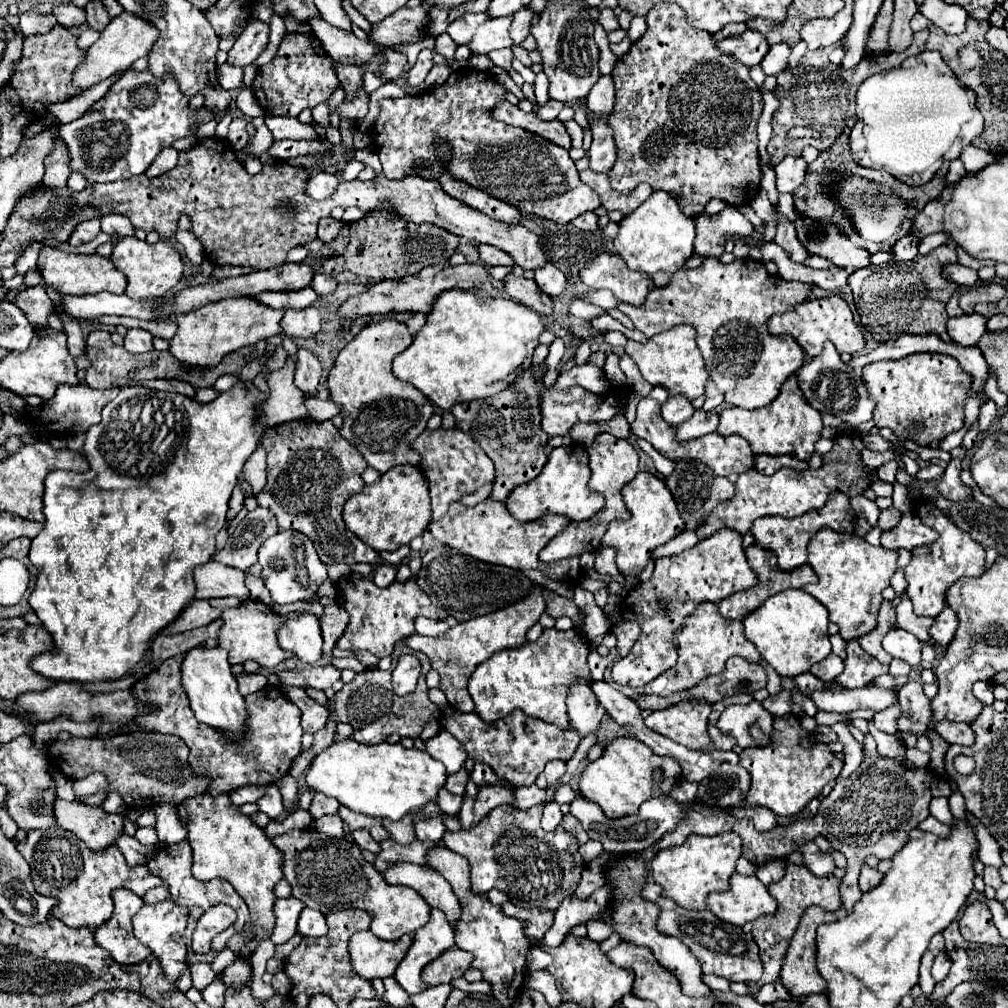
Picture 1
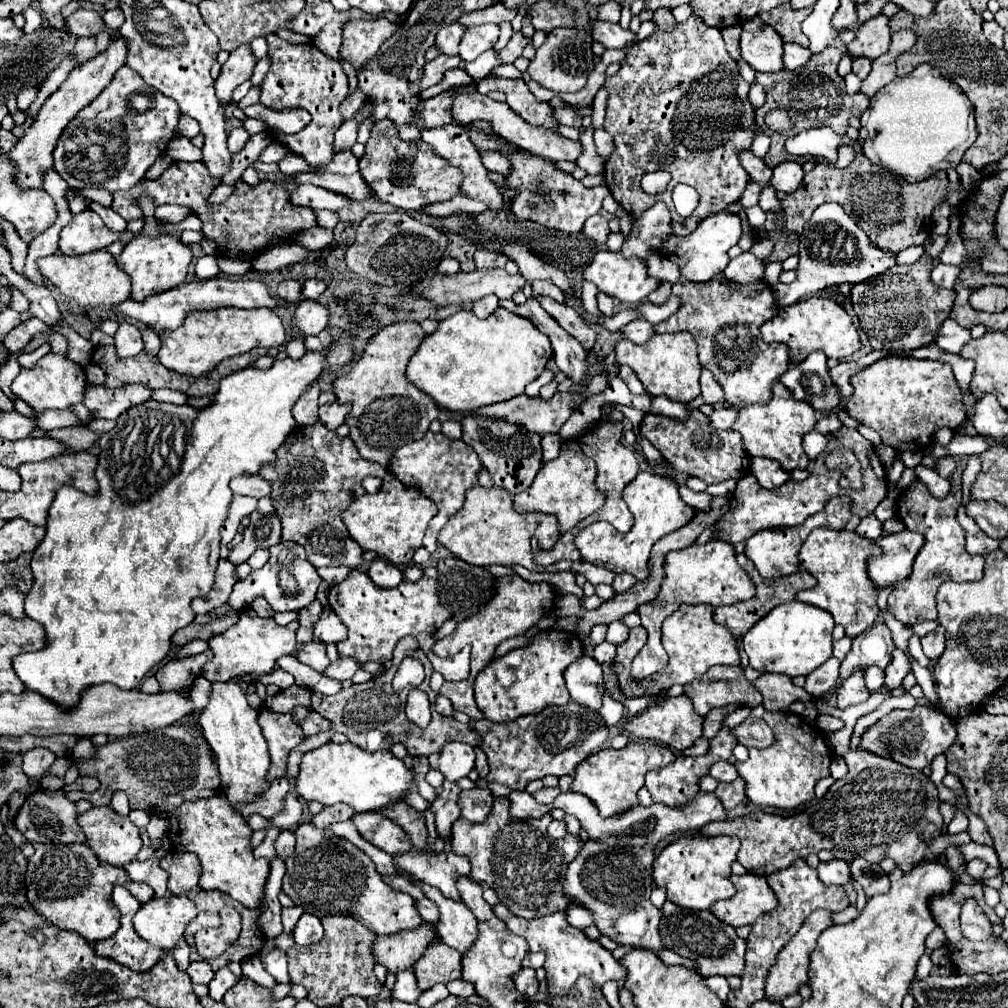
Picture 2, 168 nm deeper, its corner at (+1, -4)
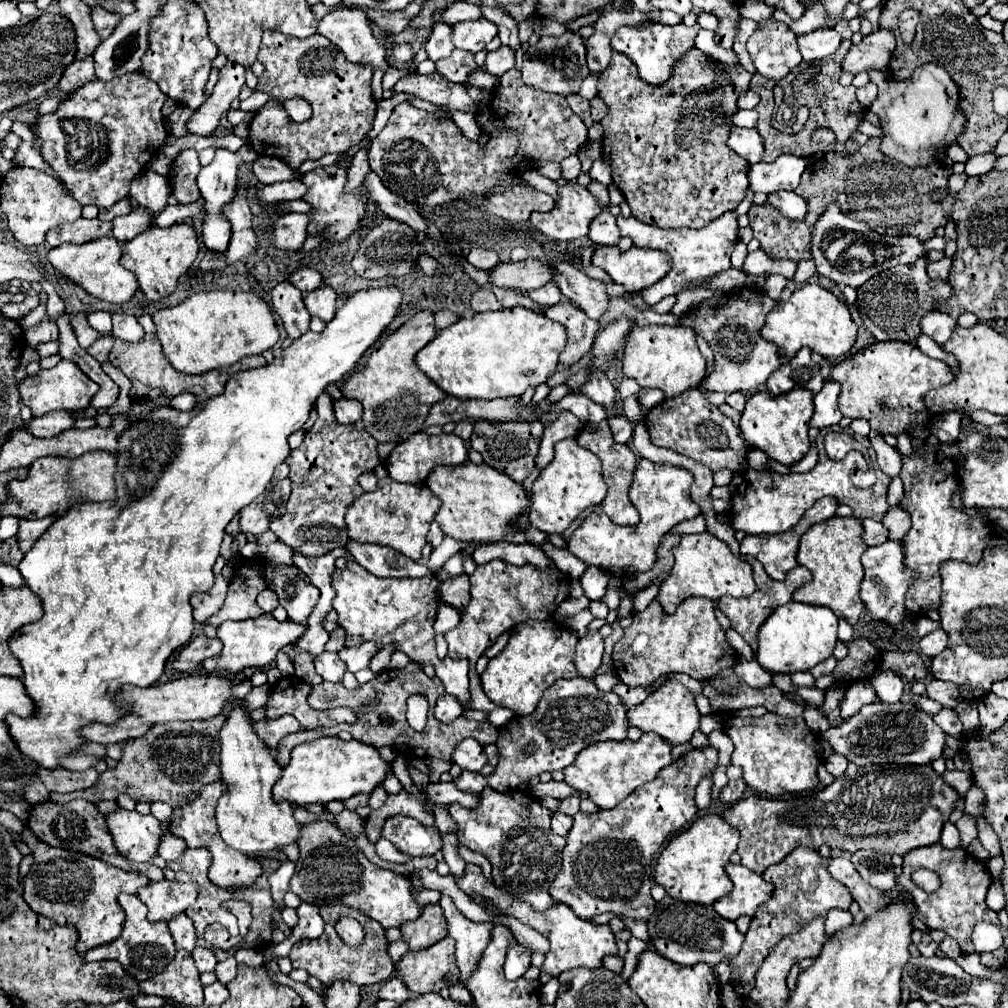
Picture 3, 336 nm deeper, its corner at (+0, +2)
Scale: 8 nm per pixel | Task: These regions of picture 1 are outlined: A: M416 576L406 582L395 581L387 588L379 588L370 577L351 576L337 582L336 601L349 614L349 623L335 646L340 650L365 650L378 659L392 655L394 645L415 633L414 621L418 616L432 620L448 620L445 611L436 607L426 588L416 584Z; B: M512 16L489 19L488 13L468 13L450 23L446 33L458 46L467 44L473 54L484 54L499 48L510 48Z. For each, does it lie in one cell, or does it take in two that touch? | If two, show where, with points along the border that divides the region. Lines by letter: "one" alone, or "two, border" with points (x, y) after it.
A: one
B: two, border (489, 19), (486, 19), (474, 31), (467, 44)

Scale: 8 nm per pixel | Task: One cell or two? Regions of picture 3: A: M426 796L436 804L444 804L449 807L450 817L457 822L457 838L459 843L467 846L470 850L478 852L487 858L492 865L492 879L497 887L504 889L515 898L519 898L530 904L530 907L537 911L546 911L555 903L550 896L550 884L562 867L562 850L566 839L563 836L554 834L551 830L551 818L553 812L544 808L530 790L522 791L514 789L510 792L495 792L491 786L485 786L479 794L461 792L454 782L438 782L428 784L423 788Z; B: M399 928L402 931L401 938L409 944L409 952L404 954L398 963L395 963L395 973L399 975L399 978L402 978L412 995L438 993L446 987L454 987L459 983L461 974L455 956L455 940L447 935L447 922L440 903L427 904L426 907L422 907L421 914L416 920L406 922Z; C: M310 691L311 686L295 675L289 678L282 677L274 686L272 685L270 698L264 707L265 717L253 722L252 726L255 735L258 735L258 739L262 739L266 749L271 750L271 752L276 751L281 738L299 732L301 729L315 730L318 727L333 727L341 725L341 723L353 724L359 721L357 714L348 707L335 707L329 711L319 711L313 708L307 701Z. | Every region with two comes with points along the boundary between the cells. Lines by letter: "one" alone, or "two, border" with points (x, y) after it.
A: two, border (479, 795), (478, 801), (474, 806), (465, 806), (457, 802), (453, 802), (448, 806)
B: two, border (447, 935), (423, 949), (409, 951)
C: two, border (264, 717), (276, 718), (280, 715), (290, 714), (301, 728)

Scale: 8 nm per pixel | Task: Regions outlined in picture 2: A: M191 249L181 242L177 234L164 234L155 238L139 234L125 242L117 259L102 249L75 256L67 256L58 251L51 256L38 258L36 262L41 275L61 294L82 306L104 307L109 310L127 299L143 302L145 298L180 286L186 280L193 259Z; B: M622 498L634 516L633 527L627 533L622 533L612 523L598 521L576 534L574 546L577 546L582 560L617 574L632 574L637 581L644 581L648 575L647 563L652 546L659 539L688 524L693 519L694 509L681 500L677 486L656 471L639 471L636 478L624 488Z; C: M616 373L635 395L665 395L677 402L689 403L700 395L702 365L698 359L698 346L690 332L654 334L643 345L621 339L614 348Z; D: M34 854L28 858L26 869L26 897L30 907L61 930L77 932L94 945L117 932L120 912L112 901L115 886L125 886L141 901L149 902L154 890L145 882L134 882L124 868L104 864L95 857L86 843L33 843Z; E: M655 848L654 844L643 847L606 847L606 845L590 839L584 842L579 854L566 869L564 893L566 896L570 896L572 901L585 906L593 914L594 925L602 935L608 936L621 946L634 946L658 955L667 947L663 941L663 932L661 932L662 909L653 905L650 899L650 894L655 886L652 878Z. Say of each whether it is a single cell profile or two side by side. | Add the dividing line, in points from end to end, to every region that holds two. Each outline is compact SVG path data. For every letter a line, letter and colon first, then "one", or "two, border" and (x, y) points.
A: two, border (117, 259), (117, 265), (130, 278), (130, 298)
B: one
C: two, border (617, 366), (625, 364), (636, 376), (645, 393)
D: one
E: one

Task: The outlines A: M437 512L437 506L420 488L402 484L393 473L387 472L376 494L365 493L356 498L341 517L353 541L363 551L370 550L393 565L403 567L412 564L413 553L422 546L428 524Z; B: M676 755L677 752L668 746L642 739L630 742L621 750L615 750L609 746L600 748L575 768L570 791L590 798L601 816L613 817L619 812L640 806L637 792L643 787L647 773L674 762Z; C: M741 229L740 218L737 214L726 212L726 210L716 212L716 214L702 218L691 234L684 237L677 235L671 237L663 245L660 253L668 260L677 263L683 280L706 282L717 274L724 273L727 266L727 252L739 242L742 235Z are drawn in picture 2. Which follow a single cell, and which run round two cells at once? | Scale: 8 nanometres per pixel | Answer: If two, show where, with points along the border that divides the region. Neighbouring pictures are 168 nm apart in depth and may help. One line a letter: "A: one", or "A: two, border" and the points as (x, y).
A: one
B: one
C: one

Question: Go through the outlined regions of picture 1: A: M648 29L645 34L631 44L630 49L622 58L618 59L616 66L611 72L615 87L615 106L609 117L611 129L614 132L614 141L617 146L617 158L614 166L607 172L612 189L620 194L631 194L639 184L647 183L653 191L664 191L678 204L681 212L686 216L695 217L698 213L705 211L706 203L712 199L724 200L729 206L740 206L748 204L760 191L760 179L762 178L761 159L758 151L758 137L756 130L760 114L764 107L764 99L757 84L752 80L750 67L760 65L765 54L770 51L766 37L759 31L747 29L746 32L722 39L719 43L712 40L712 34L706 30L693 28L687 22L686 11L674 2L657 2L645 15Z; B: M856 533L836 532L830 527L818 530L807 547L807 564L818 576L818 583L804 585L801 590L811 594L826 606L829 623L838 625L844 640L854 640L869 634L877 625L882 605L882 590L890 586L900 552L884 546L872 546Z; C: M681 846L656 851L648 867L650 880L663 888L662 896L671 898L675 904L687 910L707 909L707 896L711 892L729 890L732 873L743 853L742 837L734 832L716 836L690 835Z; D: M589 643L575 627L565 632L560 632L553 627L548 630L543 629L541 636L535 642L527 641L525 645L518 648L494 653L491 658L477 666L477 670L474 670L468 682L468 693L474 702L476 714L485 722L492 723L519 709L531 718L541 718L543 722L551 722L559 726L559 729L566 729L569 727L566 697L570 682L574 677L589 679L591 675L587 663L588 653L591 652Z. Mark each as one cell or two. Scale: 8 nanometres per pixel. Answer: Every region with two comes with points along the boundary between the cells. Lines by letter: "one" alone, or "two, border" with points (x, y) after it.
A: two, border (718, 43), (717, 45), (724, 52), (735, 57), (748, 69)
B: one
C: one
D: one

